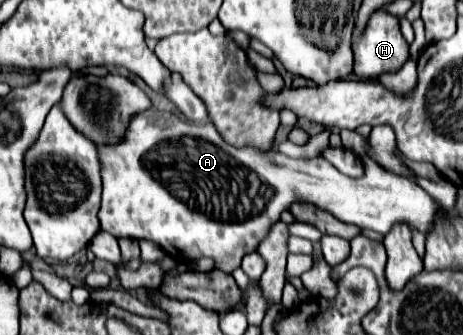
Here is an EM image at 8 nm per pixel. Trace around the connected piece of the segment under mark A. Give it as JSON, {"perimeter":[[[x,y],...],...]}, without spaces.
{"perimeter":[[[147,109],[133,117],[121,145],[95,147],[99,151],[103,181],[103,201],[99,211],[101,231],[115,237],[155,241],[169,257],[183,263],[209,257],[217,261],[217,269],[229,275],[241,267],[241,259],[247,253],[257,251],[257,245],[269,235],[269,229],[293,203],[319,207],[343,223],[353,223],[361,229],[373,229],[383,235],[389,233],[397,221],[407,221],[409,227],[417,227],[427,233],[429,223],[439,209],[439,203],[433,201],[419,185],[385,171],[369,157],[365,159],[365,175],[361,179],[349,179],[323,157],[291,159],[277,149],[263,151],[257,147],[233,147],[221,139],[213,123],[191,123],[157,109]]]}

